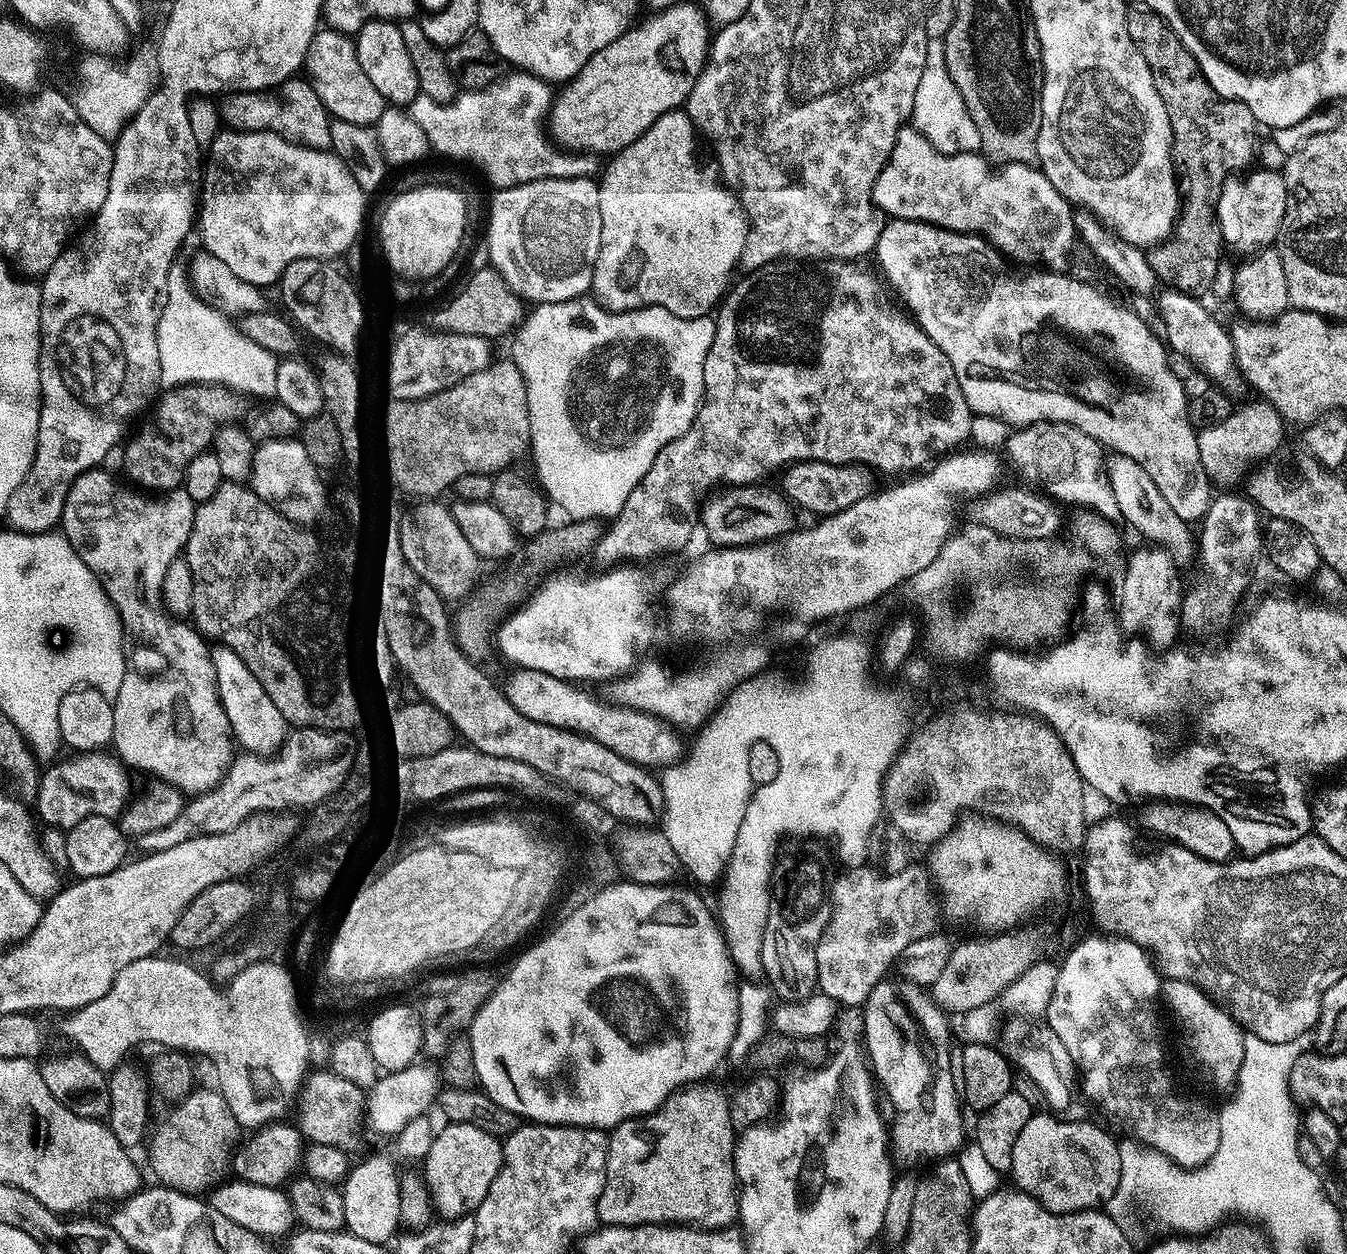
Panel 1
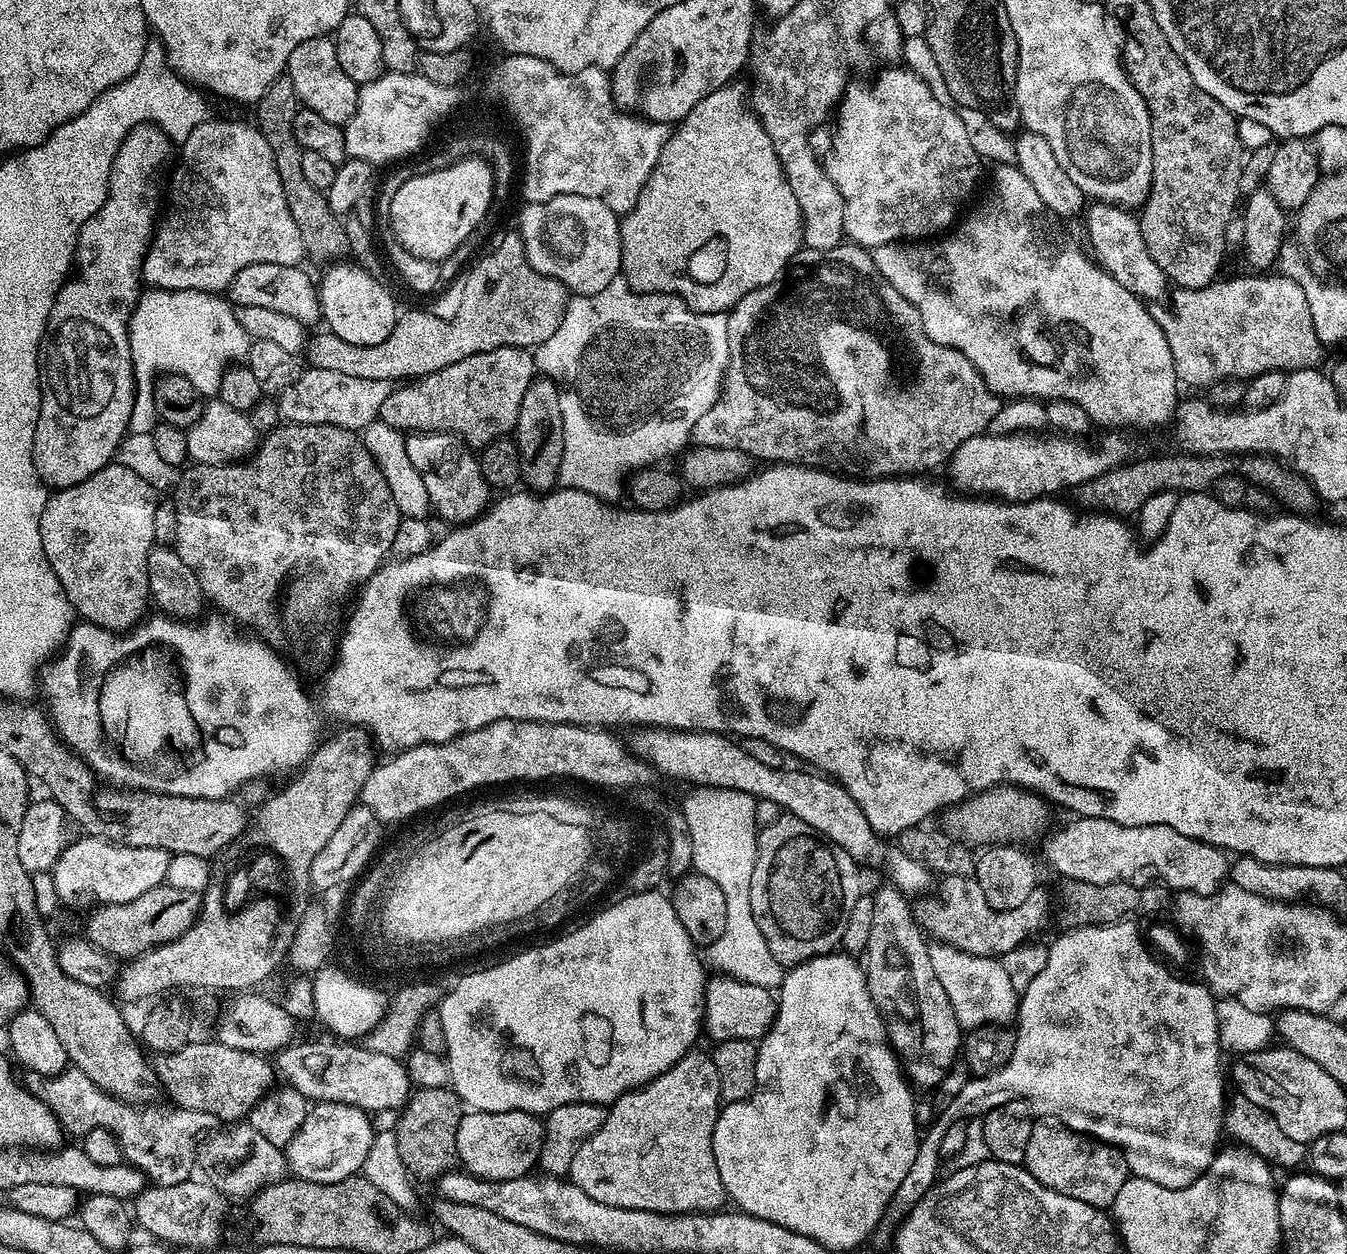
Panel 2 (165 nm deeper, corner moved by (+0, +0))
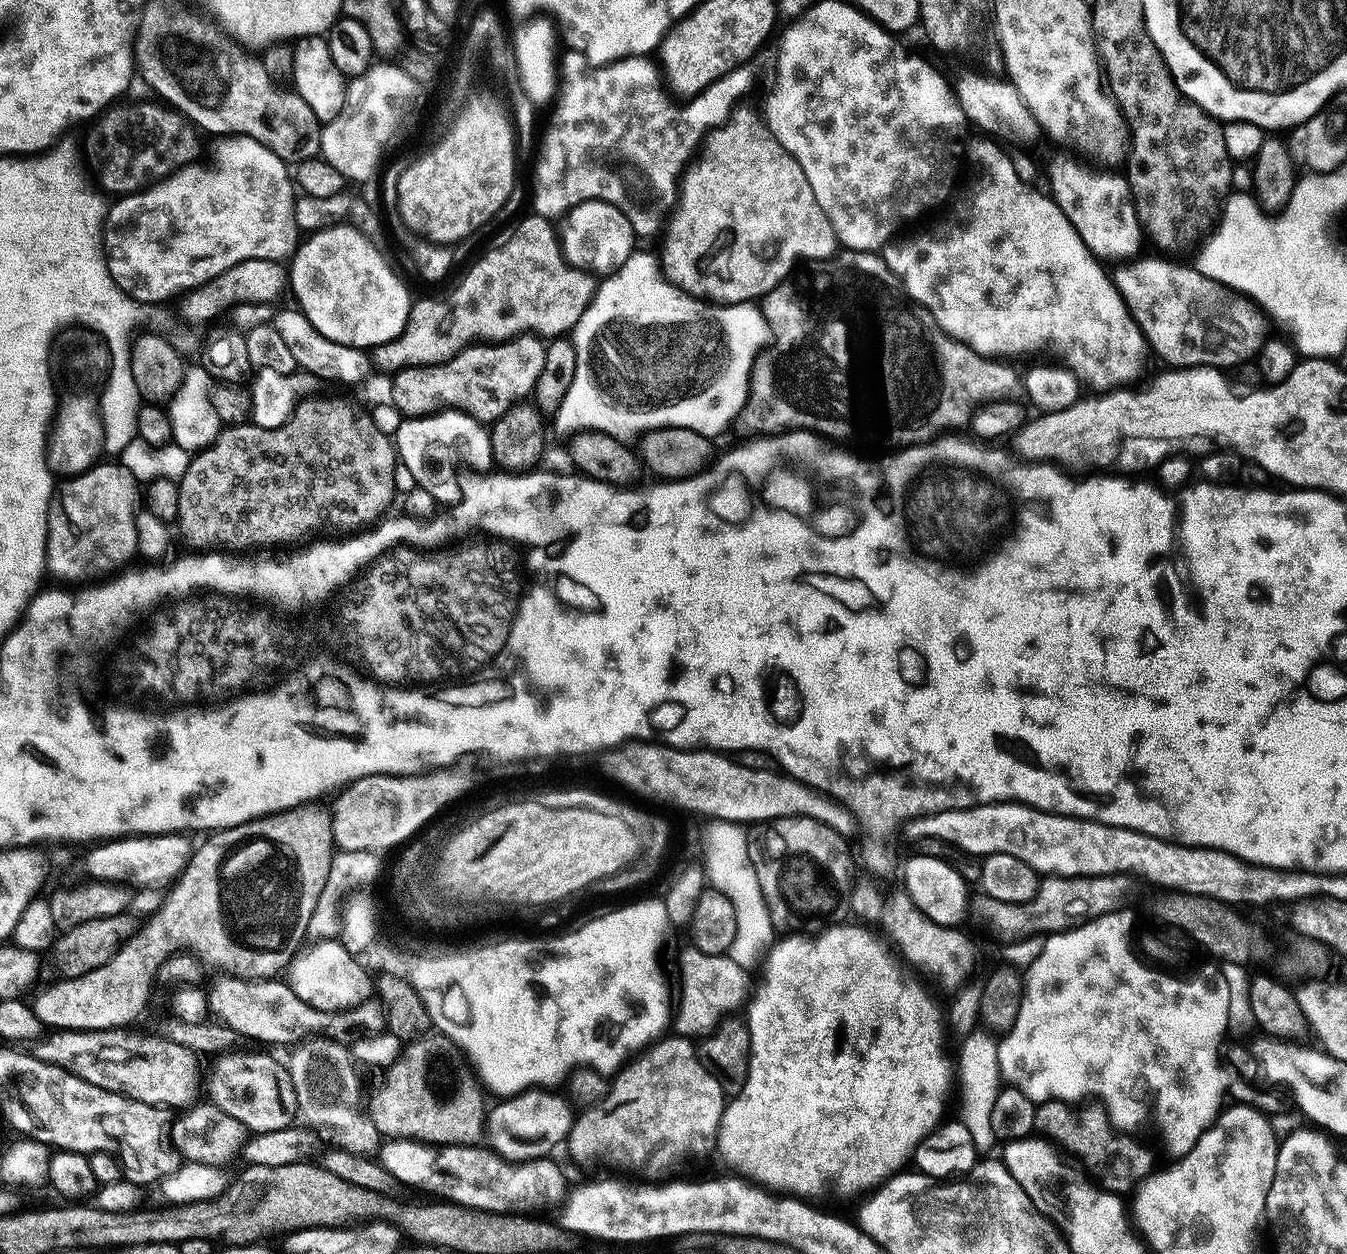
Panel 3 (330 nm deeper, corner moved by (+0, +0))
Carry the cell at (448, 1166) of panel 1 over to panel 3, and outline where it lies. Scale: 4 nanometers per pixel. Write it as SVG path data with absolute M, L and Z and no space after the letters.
M537 1086L519 1092L517 1096L501 1099L500 1105L486 1116L486 1140L492 1151L505 1160L519 1162L547 1157L559 1144L561 1147L572 1129L574 1111L556 1092L559 1091Z

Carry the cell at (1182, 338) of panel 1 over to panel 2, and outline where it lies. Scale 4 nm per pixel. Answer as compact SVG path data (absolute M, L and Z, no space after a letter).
M1103 202L1089 203L1083 216L1084 228L1088 231L1088 244L1092 247L1091 255L1095 263L1110 273L1114 282L1118 282L1118 286L1130 290L1130 294L1134 294L1141 301L1163 301L1160 299L1163 298L1164 291L1165 296L1169 291L1170 281L1158 266L1158 262L1150 258L1150 250L1146 250L1146 242L1142 242L1139 219L1125 208Z

